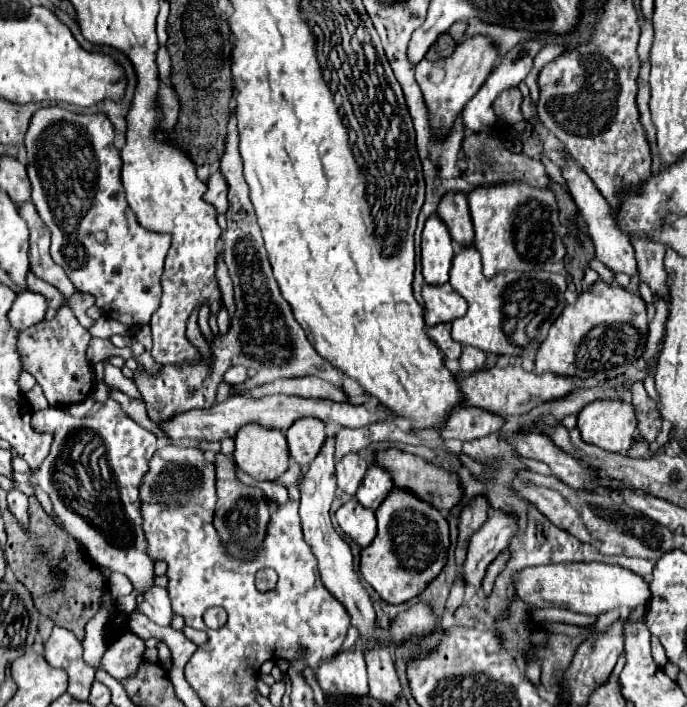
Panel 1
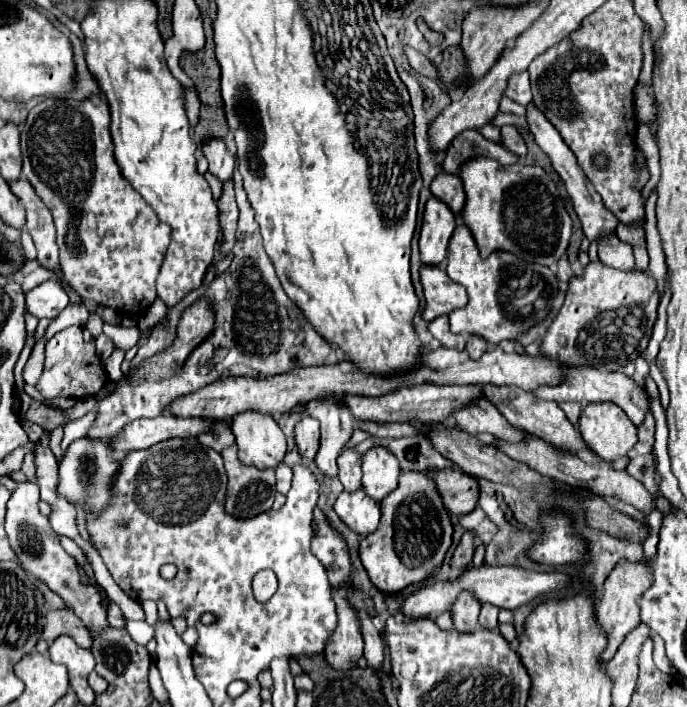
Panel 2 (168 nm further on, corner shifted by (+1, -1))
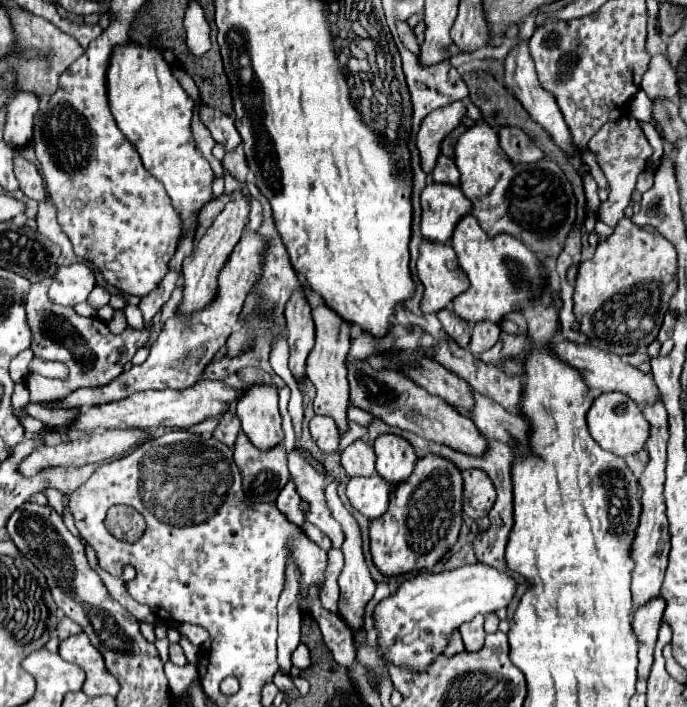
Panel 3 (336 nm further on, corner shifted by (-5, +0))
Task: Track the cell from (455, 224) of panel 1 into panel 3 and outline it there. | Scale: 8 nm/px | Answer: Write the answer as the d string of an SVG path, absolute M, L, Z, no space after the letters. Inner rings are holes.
M441 155L435 165L435 171L433 171L433 181L447 183L447 185L459 185L459 171L455 167L455 161Z

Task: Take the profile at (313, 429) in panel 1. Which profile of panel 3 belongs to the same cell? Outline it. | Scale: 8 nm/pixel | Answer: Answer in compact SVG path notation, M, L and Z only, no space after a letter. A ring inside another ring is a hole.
M315 415L315 417L309 421L309 431L311 431L313 441L317 443L317 447L319 447L323 453L333 453L333 451L337 451L341 433L337 431L337 425L333 423L333 419L323 417L323 415Z

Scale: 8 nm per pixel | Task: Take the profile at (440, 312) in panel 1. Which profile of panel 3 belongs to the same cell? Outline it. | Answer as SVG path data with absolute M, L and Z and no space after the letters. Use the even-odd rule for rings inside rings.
M423 241L421 257L417 261L417 275L425 287L421 299L421 311L425 315L445 309L469 287L469 279L459 269L451 245L433 245Z

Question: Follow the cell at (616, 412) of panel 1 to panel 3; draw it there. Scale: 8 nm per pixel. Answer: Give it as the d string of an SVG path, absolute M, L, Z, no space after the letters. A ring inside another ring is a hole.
M603 393L599 395L589 413L587 413L587 425L589 425L589 433L591 437L609 453L625 457L629 453L637 453L645 447L647 439L649 439L649 423L647 419L641 415L637 403L633 399L629 399L625 393Z

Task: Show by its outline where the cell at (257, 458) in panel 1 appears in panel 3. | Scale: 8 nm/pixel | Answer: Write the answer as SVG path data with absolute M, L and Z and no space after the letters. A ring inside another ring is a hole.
M251 385L237 401L237 417L243 433L257 449L269 451L283 441L277 391L269 385Z

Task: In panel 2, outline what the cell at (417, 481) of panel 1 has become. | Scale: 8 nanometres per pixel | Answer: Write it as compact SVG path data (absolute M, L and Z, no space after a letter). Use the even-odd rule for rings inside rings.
M447 468L447 470L429 470L429 474L437 480L437 488L441 492L445 508L455 514L463 516L475 510L479 502L479 482L477 478L465 474L459 468Z

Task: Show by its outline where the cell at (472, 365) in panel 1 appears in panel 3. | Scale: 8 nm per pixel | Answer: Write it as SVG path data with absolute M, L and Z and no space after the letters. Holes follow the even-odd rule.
M475 323L473 327L473 335L471 335L471 343L469 343L469 351L479 357L481 353L489 351L497 339L499 339L501 329L493 323Z

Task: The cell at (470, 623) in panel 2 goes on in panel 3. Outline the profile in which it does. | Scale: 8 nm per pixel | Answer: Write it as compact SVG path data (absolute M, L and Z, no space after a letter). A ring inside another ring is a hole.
M477 615L473 621L467 621L459 627L465 649L467 651L477 651L483 647L483 639L485 639L485 631L483 631L483 615Z

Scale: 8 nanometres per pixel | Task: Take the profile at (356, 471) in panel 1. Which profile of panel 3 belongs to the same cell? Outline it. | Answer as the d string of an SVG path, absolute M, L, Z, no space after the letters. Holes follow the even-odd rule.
M355 441L341 453L341 465L349 477L369 477L375 473L375 453L371 443Z

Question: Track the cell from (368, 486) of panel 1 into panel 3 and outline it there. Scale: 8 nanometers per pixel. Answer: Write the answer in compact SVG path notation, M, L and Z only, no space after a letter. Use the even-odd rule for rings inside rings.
M379 435L373 441L373 449L377 455L375 469L387 483L399 485L411 475L417 457L413 453L413 447L403 437Z

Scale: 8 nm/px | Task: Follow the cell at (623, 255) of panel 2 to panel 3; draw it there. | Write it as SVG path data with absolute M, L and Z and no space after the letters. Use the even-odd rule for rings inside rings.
M633 117L621 119L621 123L609 123L609 125L601 127L601 131L597 131L597 135L593 135L593 139L589 141L589 149L591 149L591 153L597 155L597 163L599 163L601 171L605 173L609 187L611 187L609 199L605 203L601 203L599 219L603 223L607 223L609 227L615 227L623 219L623 211L629 205L637 177L645 169L645 163L651 157L653 149L649 145L649 141L645 139L645 135L639 127L639 121Z

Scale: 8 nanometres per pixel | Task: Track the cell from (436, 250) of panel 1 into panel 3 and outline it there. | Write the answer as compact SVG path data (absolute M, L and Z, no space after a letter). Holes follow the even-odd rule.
M429 183L421 193L421 205L421 233L431 243L447 243L461 217L471 211L461 189L443 183Z

